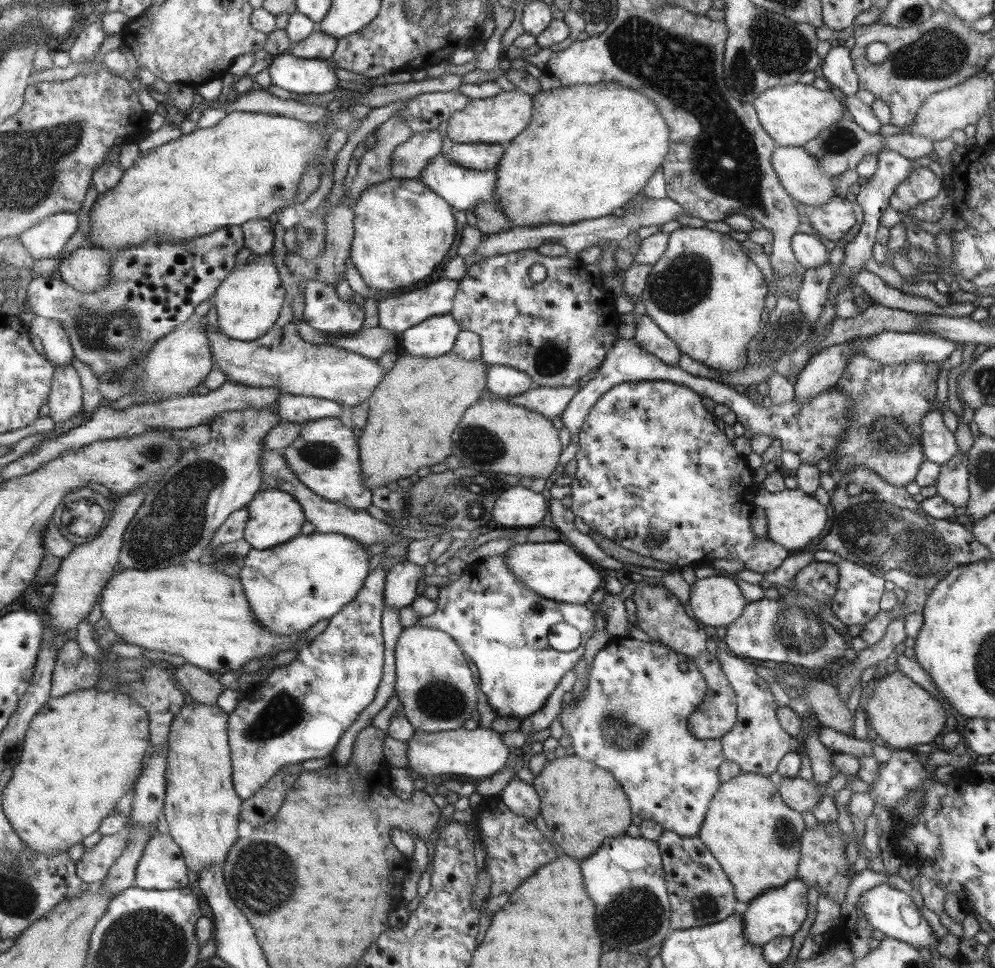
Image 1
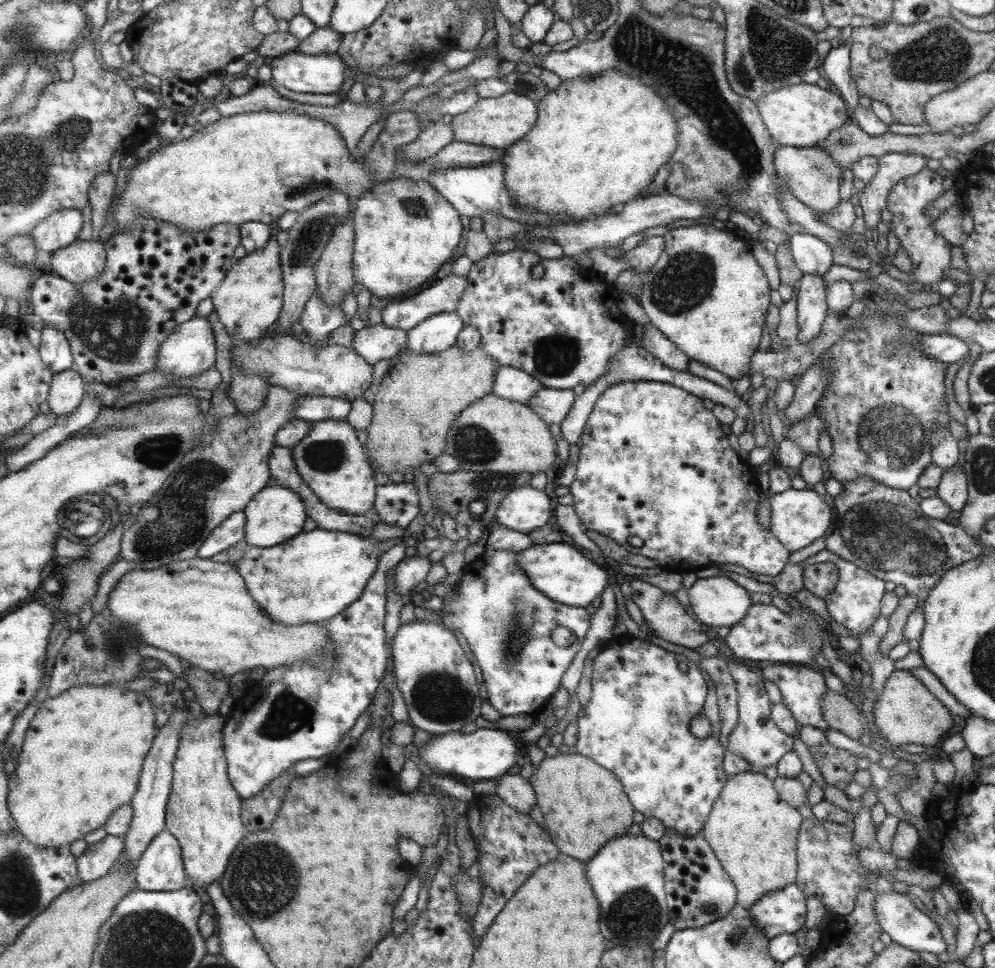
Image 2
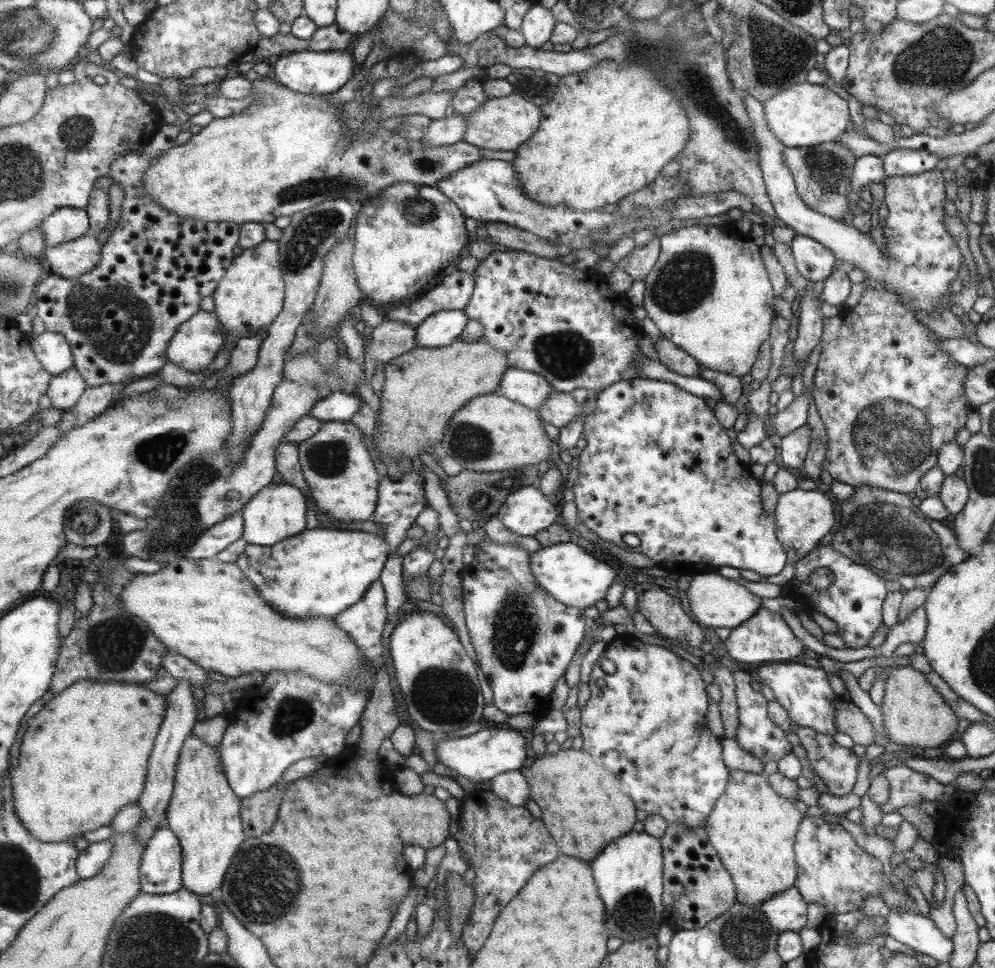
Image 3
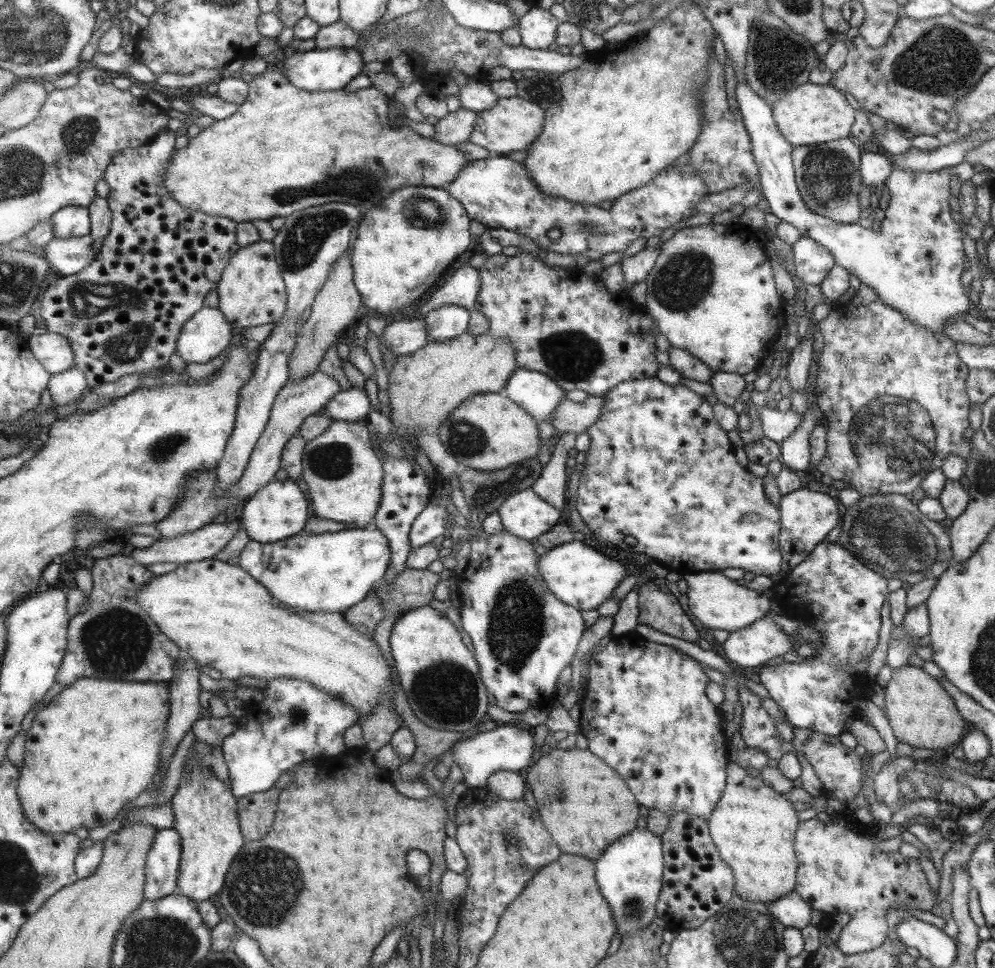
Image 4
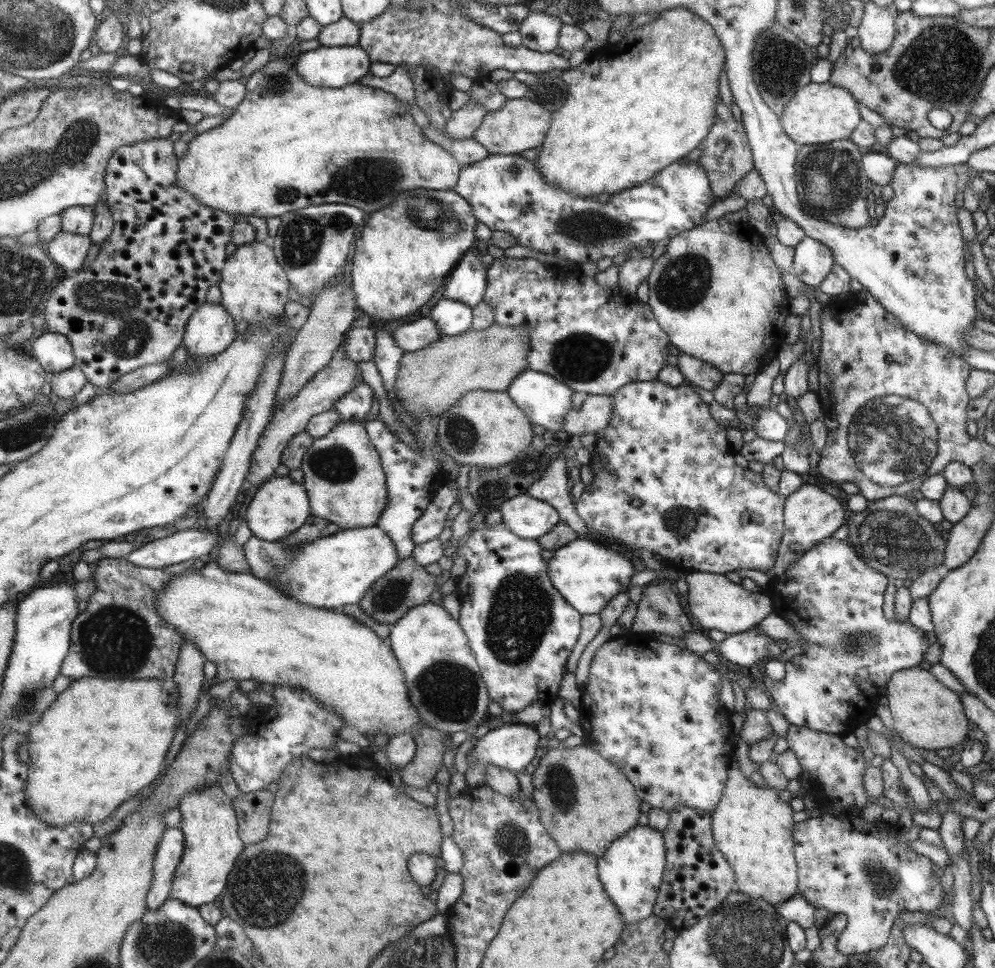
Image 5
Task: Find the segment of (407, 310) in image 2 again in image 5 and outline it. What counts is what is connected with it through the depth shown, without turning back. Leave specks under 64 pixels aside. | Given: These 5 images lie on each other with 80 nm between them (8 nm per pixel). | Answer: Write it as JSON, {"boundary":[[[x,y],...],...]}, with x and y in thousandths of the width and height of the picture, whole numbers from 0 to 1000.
{"boundary":[[[468,260],[457,274],[445,298],[444,308],[459,310],[476,318],[482,313],[488,294],[488,278],[475,260]]]}

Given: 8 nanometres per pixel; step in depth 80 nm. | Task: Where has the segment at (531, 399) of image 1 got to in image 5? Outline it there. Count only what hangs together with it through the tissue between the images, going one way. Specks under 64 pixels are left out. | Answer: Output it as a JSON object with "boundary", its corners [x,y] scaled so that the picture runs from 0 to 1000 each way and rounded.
{"boundary":[[[590,408],[582,421],[572,420],[567,428],[563,450],[578,455],[584,448],[598,448],[609,441],[614,430],[614,410],[606,408]]]}

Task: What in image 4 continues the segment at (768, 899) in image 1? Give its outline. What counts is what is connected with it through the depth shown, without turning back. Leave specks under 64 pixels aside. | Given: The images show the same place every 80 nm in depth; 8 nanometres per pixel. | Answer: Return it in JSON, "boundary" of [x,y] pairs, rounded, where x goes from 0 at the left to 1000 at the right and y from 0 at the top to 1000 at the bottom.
{"boundary":[[[798,919],[787,928],[774,932],[773,939],[777,943],[778,949],[788,958],[794,957],[801,961],[812,956],[813,944],[815,944],[815,938],[811,936],[811,932]]]}

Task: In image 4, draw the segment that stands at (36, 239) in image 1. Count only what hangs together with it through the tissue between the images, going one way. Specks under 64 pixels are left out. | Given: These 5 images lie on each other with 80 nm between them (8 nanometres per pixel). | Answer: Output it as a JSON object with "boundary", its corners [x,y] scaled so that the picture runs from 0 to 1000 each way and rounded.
{"boundary":[[[66,214],[51,225],[56,246],[87,244],[91,242],[91,221],[89,215]]]}

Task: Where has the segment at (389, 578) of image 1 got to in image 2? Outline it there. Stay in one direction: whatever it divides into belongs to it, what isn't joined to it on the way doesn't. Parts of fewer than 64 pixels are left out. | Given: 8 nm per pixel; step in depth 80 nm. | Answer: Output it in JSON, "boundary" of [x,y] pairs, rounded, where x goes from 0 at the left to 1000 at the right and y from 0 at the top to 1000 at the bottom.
{"boundary":[[[407,575],[396,587],[395,604],[397,604],[397,613],[402,616],[405,624],[409,624],[413,621],[413,608],[429,595],[429,591],[433,587],[432,581],[429,575]]]}

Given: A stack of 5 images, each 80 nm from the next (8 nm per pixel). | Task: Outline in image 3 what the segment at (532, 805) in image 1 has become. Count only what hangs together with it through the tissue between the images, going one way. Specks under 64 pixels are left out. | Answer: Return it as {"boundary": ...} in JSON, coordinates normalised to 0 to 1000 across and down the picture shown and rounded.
{"boundary":[[[510,796],[496,802],[491,806],[492,817],[502,824],[510,827],[510,831],[517,833],[534,832],[533,814],[526,799]]]}

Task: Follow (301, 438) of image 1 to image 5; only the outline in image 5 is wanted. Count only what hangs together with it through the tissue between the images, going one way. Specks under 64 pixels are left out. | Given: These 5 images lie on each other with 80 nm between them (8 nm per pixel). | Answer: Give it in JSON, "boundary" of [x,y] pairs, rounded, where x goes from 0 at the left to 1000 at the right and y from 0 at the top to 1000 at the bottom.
{"boundary":[[[341,435],[327,450],[316,454],[316,457],[309,462],[299,485],[305,488],[305,502],[309,505],[312,529],[315,533],[333,538],[345,548],[367,545],[380,539],[380,533],[388,521],[388,497],[387,489],[383,486],[384,481],[381,481],[382,471],[375,465],[375,460],[369,455],[364,435]]]}

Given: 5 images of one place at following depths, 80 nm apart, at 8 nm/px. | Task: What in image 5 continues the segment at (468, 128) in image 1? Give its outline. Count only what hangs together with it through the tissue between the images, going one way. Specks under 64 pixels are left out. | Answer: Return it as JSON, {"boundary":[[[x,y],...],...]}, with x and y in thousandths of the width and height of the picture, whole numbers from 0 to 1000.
{"boundary":[[[528,101],[510,102],[502,114],[489,115],[485,125],[475,136],[474,145],[485,151],[490,160],[522,160],[546,149],[553,126],[554,117],[547,110]]]}

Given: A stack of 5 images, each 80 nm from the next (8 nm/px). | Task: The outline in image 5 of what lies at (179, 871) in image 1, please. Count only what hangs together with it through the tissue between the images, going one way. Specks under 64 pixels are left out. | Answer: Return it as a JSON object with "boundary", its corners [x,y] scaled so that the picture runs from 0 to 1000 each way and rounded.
{"boundary":[[[181,854],[169,855],[156,883],[155,908],[148,927],[149,938],[159,939],[173,925],[174,910],[185,880],[186,861]]]}

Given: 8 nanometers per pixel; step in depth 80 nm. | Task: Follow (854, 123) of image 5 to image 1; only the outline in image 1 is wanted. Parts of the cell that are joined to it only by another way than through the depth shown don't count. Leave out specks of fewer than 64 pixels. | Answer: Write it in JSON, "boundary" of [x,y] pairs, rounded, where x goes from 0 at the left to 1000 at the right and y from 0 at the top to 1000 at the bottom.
{"boundary":[[[791,87],[771,91],[755,107],[762,118],[767,135],[785,152],[805,152],[821,140],[827,132],[845,124],[847,110],[833,92],[821,93],[811,87]]]}

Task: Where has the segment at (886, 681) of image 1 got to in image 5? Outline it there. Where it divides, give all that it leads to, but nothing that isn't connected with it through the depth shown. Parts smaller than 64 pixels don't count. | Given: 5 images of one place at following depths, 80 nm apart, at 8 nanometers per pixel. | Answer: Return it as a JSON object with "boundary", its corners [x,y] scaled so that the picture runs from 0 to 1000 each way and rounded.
{"boundary":[[[929,687],[899,693],[891,704],[888,717],[890,728],[897,743],[896,756],[917,773],[942,775],[964,772],[972,758],[972,741],[964,720],[934,694]]]}

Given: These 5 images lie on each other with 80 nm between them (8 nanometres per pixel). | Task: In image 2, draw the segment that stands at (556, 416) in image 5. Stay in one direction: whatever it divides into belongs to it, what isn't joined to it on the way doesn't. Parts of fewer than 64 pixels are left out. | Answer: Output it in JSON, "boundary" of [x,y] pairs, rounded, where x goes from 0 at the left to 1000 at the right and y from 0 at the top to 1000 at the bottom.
{"boundary":[[[502,377],[497,384],[495,400],[490,407],[526,418],[544,400],[546,400],[545,397],[539,390],[528,384]]]}

